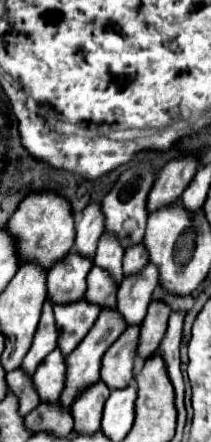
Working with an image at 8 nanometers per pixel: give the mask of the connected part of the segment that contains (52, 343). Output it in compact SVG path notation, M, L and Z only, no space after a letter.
M47 300L43 306L43 314L41 314L41 322L39 322L33 346L21 366L25 366L29 374L33 374L39 362L55 348L57 348L57 326L55 326L55 316L53 316L53 302Z

